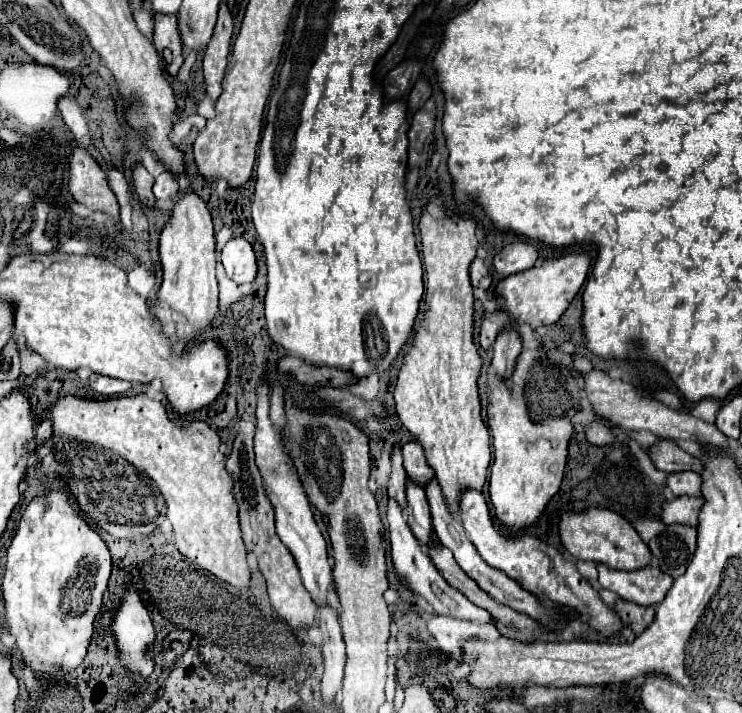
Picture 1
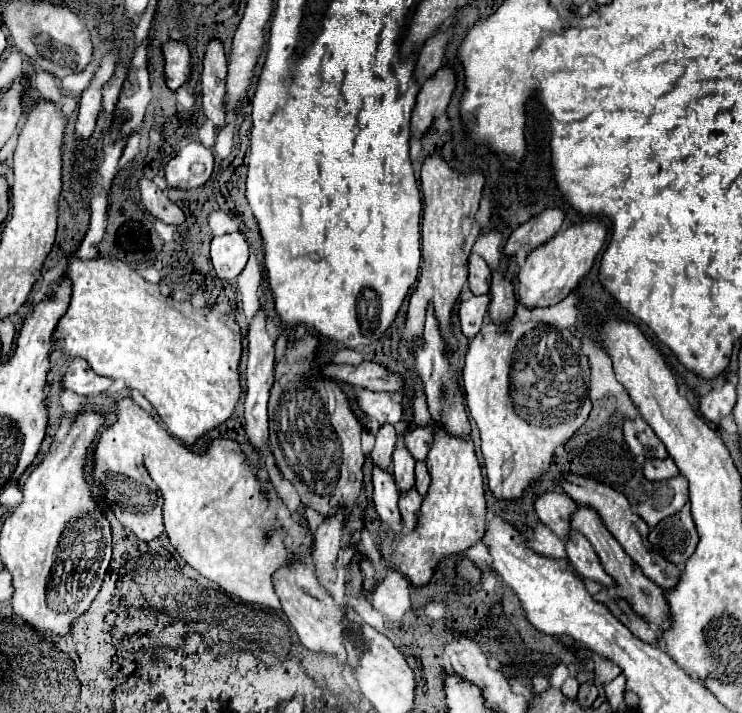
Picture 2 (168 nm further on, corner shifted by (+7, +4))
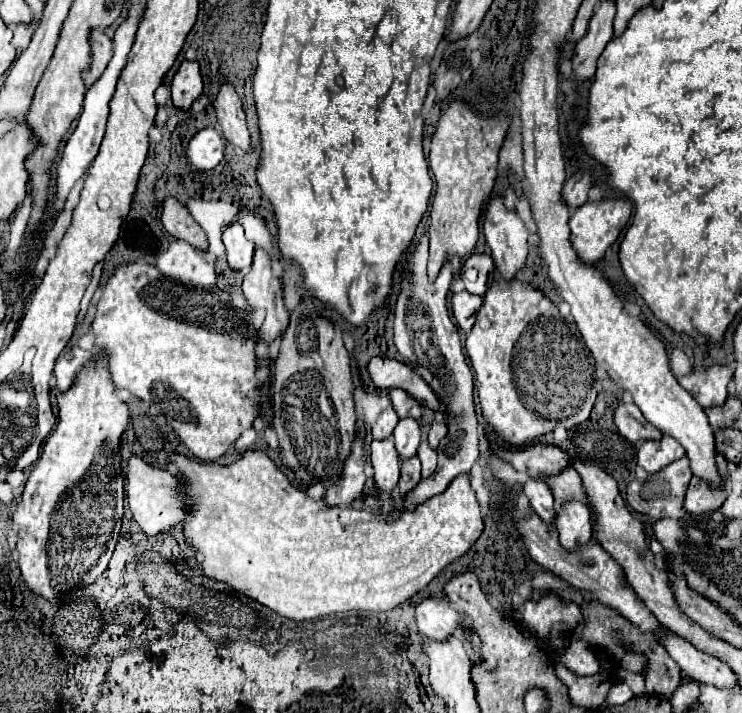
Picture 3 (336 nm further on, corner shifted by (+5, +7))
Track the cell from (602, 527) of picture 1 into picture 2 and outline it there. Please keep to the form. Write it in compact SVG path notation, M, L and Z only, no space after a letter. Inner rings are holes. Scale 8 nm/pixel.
M544 492L534 500L534 510L538 518L562 540L572 532L570 516L576 510L576 502L562 492Z

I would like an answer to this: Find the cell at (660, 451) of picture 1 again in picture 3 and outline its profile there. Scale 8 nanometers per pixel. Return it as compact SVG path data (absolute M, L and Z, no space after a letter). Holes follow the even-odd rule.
M622 403L614 413L614 423L620 435L632 443L662 439L662 433L644 419L644 415L640 413L640 409L634 403Z

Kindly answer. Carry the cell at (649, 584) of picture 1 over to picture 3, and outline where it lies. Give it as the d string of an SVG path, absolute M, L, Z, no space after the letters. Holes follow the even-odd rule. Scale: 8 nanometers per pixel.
M580 501L566 503L556 515L556 529L566 551L576 551L580 545L586 545L592 539L588 507Z

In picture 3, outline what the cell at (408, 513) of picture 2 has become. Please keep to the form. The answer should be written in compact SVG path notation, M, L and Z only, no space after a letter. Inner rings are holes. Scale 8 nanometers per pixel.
M418 457L414 459L408 459L402 463L402 471L400 471L400 483L398 483L398 489L400 489L400 499L406 499L406 495L420 483L420 461Z

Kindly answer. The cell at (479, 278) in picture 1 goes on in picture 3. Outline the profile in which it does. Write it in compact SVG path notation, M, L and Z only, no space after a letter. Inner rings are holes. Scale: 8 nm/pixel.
M488 253L470 255L462 265L462 281L466 285L466 291L474 295L484 295L488 291L488 279L492 271L494 263Z

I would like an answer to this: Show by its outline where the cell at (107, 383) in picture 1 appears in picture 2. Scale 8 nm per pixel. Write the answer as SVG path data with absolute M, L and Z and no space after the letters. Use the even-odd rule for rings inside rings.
M74 358L64 376L62 376L62 388L72 390L78 396L90 396L90 394L100 394L112 384L110 378L98 376L84 358Z

